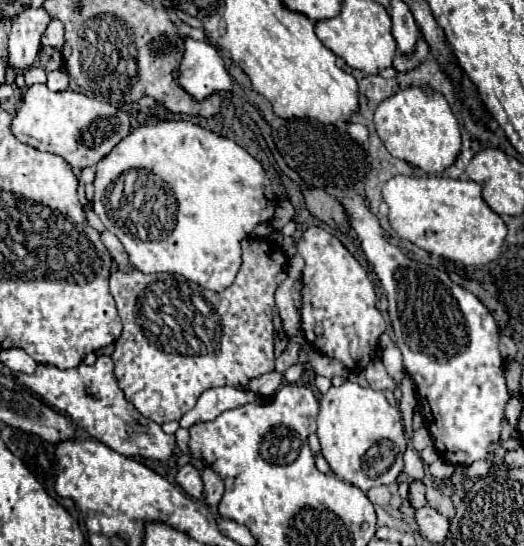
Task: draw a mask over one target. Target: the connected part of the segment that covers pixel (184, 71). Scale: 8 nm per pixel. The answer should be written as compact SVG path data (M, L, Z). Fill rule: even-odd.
M187 37L179 67L179 85L197 101L217 91L233 91L231 75L221 63L223 59L211 43Z

